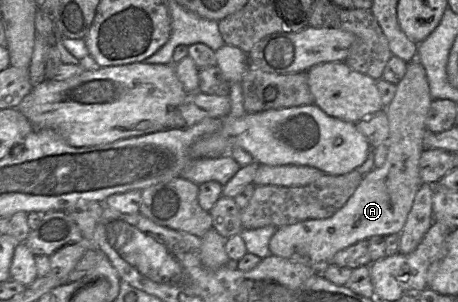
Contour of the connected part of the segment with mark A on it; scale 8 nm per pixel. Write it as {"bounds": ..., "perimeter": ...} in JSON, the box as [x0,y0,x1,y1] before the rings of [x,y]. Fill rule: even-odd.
{"bounds":[269,60,432,268],"perimeter":[[[417,60],[409,62],[403,79],[396,85],[393,100],[385,107],[389,137],[384,164],[365,174],[353,195],[331,217],[278,227],[269,241],[270,253],[309,267],[321,268],[330,263],[335,253],[361,240],[375,235],[400,233],[422,184],[419,162],[424,151],[425,122],[432,100],[424,66]]]}

